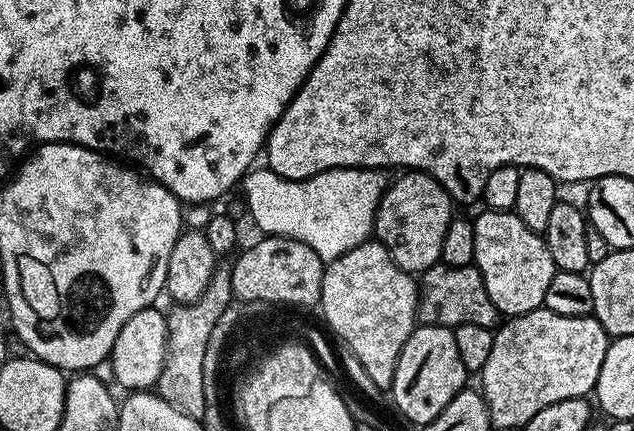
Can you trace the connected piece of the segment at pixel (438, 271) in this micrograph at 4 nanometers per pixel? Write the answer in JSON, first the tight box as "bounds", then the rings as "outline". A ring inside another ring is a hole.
{"bounds":[416,262,498,330],"outline":[[[441,262],[419,273],[416,319],[421,325],[437,324],[439,328],[453,330],[459,324],[495,329],[498,324],[498,313],[494,302],[490,302],[490,294],[486,294],[486,282],[482,282],[482,274],[475,266],[450,266]]]}

